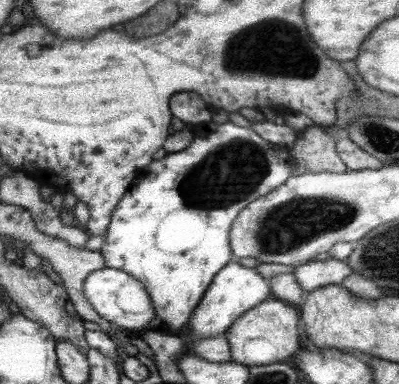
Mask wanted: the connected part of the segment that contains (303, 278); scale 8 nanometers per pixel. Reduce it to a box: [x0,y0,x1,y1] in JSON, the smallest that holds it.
[292,257,352,293]

